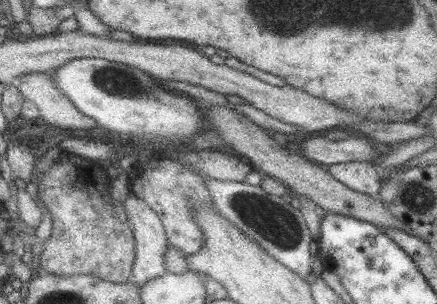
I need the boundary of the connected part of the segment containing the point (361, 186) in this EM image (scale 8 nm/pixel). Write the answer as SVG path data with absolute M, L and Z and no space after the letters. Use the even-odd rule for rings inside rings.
M349 161L329 167L329 172L338 181L354 191L378 195L382 183L375 163L371 161Z

